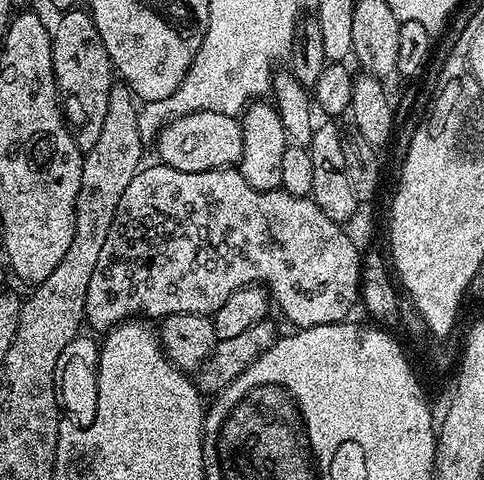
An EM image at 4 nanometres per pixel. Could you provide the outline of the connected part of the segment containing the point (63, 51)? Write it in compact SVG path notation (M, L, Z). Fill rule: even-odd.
M73 6L63 13L64 16L57 22L52 33L52 65L54 66L54 78L56 89L60 92L64 118L71 128L73 136L76 137L76 145L80 151L87 153L98 142L98 134L102 134L102 122L106 122L106 106L110 100L110 90L114 83L114 69L112 59L108 56L106 46L98 34L96 24L92 20L91 11L84 12L79 6Z

